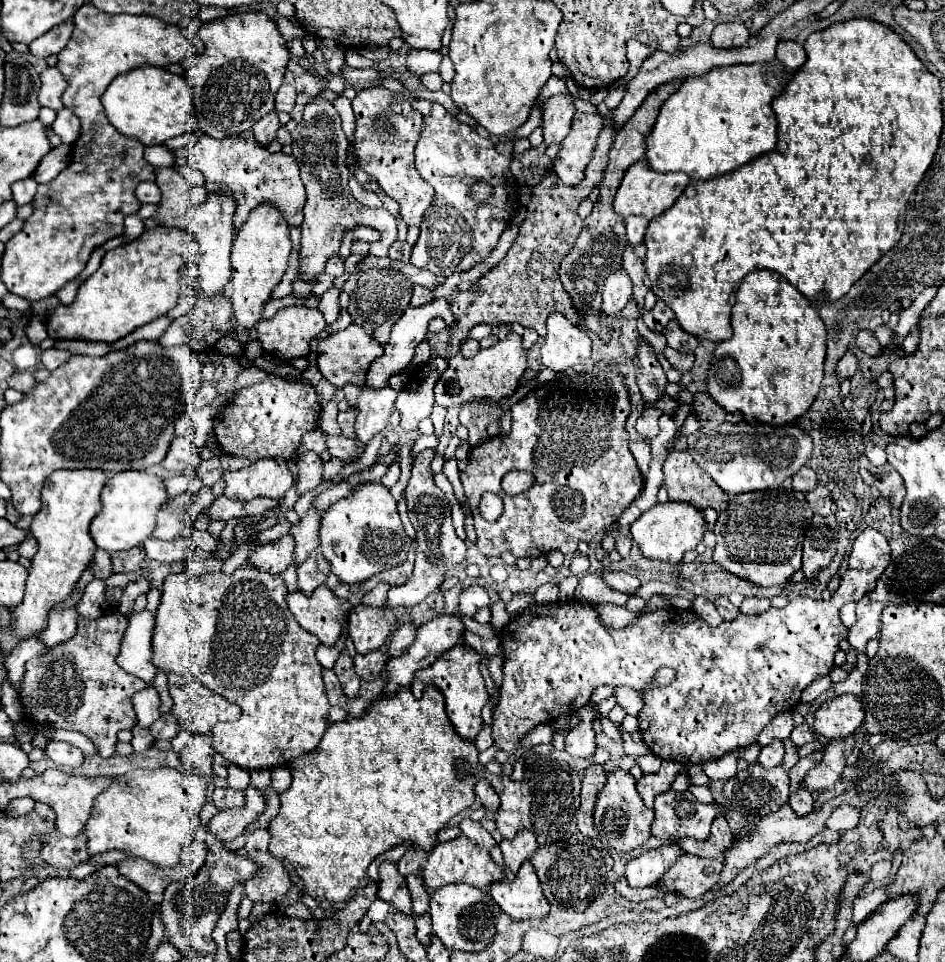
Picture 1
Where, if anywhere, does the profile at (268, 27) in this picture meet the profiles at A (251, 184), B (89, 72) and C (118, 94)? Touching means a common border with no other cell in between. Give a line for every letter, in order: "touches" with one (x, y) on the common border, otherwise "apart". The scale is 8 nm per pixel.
A: touches (226, 136)
B: touches (188, 57)
C: touches (192, 100)

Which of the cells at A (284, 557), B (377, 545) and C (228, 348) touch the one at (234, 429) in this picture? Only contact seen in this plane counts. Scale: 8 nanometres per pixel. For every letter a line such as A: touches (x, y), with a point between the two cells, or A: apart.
A: apart
B: apart
C: apart

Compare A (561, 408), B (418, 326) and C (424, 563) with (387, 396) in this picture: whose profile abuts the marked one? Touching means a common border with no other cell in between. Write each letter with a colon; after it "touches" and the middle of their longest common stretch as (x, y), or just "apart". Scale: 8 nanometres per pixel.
A: apart
B: touches (375, 385)
C: apart

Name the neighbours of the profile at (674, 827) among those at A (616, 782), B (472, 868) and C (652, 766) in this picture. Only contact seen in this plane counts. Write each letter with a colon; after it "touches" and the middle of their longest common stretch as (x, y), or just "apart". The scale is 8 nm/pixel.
A: touches (652, 821)
B: apart
C: apart

